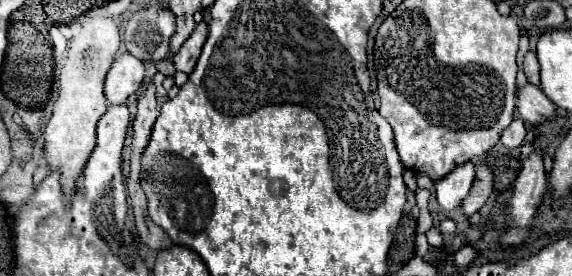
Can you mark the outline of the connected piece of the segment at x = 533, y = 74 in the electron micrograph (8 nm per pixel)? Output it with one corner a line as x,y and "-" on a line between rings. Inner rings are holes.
528,51
522,59
522,67
524,67
524,75
530,83
534,85
540,85
540,65
538,65
538,59
536,59
536,53
534,51

